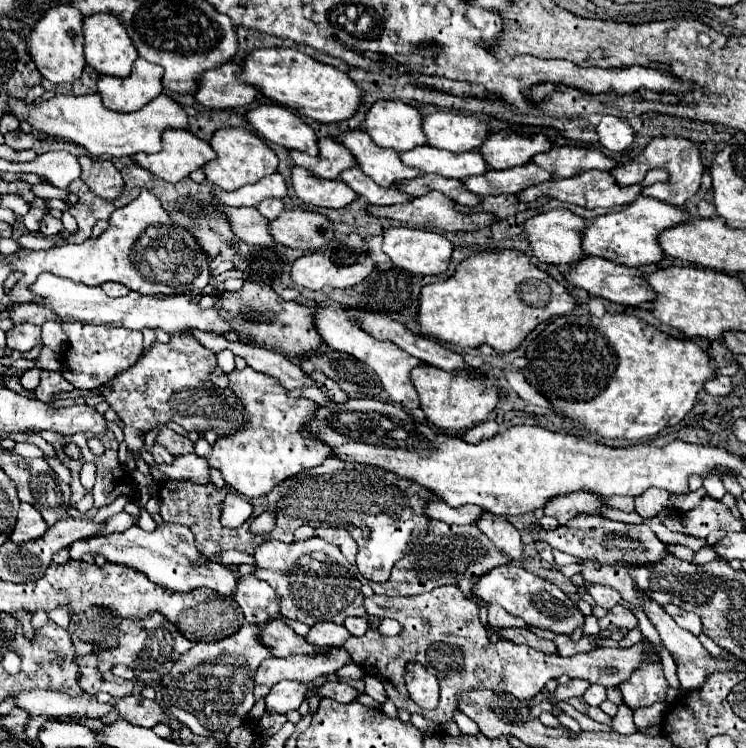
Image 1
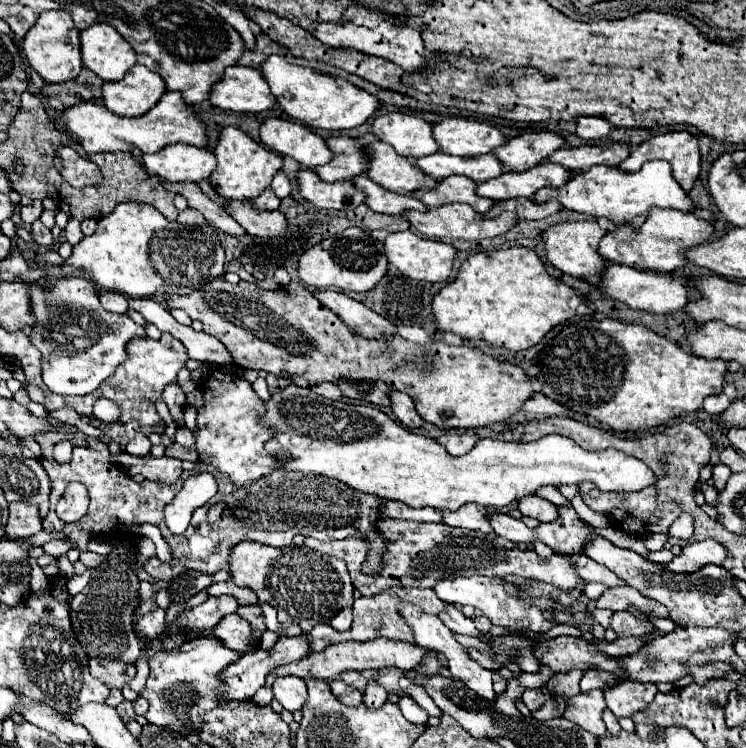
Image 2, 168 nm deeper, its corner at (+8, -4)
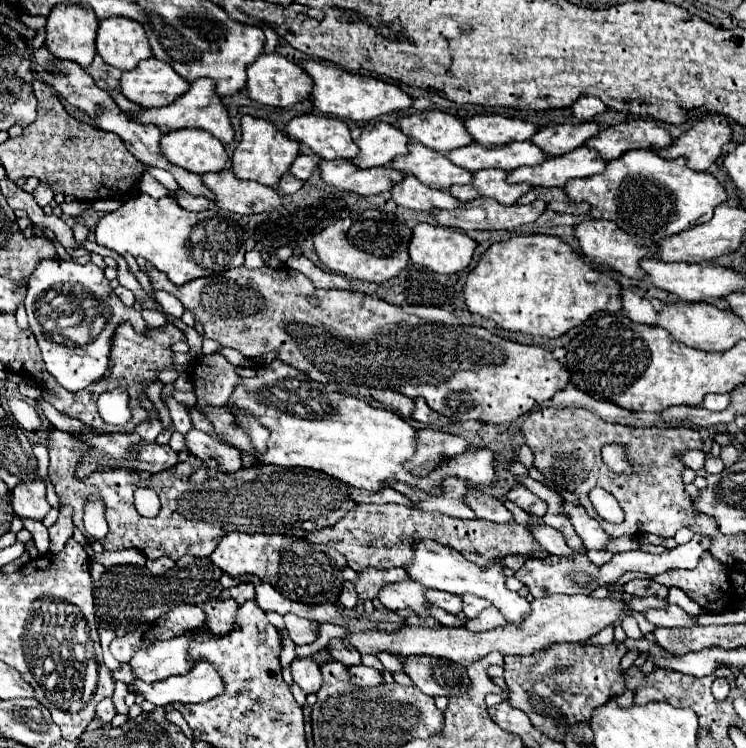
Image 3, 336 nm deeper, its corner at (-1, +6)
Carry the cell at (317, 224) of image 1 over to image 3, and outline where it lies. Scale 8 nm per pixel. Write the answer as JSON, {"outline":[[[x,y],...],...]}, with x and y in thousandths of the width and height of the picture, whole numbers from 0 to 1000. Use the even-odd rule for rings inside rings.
{"outline":[[[308,226],[273,231],[271,247],[287,258],[287,271],[295,279],[319,287],[354,285],[357,279],[370,279],[370,274],[375,274],[375,261],[370,253],[343,242],[324,242]]]}

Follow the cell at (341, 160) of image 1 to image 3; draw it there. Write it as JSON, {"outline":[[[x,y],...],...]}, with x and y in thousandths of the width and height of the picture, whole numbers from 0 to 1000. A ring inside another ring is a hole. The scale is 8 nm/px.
{"outline":[[[512,162],[477,170],[472,175],[472,186],[483,197],[483,205],[477,213],[472,213],[472,218],[485,226],[515,223],[528,210],[544,207],[550,189],[542,178],[536,178],[534,170]]]}

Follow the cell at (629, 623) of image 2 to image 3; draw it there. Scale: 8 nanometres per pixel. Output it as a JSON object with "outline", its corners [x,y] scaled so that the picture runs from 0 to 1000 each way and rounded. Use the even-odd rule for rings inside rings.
{"outline":[[[895,809],[895,814],[871,814],[863,825],[879,838],[928,838],[933,836],[933,825],[922,822],[909,809]]]}

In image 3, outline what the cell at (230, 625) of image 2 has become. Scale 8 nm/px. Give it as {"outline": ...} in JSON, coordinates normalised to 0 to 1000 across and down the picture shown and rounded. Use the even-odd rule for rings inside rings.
{"outline":[[[287,801],[279,803],[273,809],[273,820],[276,820],[276,841],[287,849],[298,849],[298,846],[308,846],[311,836],[314,836],[314,825],[316,825],[316,803],[311,801]]]}

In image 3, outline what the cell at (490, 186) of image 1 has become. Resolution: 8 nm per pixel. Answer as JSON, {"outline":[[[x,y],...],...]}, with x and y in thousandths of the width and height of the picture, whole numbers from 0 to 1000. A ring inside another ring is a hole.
{"outline":[[[777,197],[767,205],[737,210],[729,221],[702,223],[681,231],[681,245],[710,245],[710,247],[729,247],[729,250],[756,250],[759,242],[772,237],[794,237],[807,231],[812,215],[804,205],[794,197]]]}

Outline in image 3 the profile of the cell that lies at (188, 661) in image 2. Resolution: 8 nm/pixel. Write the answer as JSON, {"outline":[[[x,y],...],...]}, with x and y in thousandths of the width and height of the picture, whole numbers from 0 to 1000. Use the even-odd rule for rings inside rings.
{"outline":[[[247,849],[209,857],[198,868],[182,870],[174,881],[180,905],[190,910],[217,910],[228,902],[249,900],[260,889],[257,881],[252,881],[252,857],[255,849]]]}

